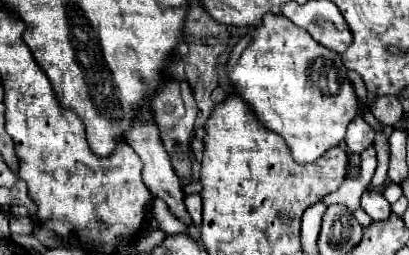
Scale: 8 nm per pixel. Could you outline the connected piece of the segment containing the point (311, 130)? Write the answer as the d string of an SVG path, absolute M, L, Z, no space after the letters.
M264 16L258 28L250 28L250 32L234 46L226 72L240 96L254 108L258 120L286 140L296 164L312 164L326 150L338 146L344 140L348 124L358 116L358 98L340 54L322 48L322 44L318 44L304 28L290 24L284 16Z

